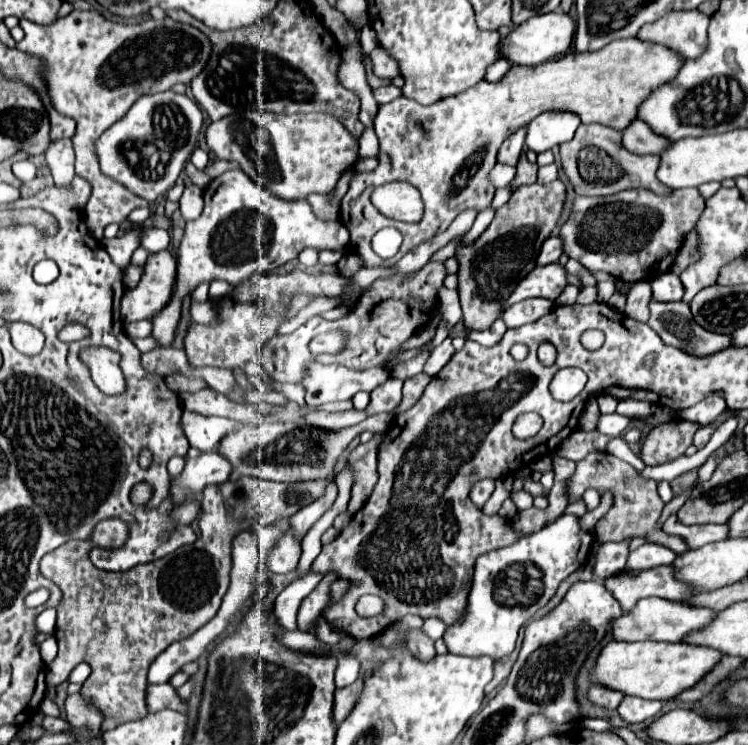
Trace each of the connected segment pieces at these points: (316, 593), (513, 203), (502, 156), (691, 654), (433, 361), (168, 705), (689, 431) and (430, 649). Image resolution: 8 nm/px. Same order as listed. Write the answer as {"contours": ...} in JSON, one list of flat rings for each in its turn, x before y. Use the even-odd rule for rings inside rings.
{"contours":[[[328,571,328,575,320,581,320,585,302,601,300,605,300,611,298,611,298,629,304,629,310,627,310,623,318,617,318,613,324,609,324,605,328,603,330,599,330,591,328,591,328,585,336,579,338,575,334,571]],[[552,181,548,185,524,185,514,191,510,201,502,205,490,227,472,243,458,249,458,295,464,313,464,327,468,331,484,331,504,313,504,299,512,295,516,283,536,267,536,255,544,239,552,233,562,217,566,201,566,185]],[[526,125,512,133,500,147,500,153,498,153,498,161,500,163,508,163,508,165,516,165,518,163,518,157,522,153,522,145,524,145,524,135,526,135]],[[612,641,602,649,592,671,592,681,604,683,606,687,622,691,624,695,636,695,650,701,670,701,680,695,680,691,700,683,700,679,704,679,702,675,708,675,708,671,716,667,722,657,724,655,712,651,712,647,688,647,686,643]],[[446,337,446,339,430,353,430,357,428,357,426,365,424,365,424,373,430,375,430,377,434,377,436,373,440,373,440,371,444,369,444,365,452,359,454,353,456,353,456,349,452,347,452,339]],[[172,683,148,685,146,707,148,707,148,713,156,713,156,711,162,711,162,709,172,709,172,711,180,711,182,715,188,715,188,701,180,699,180,695,172,687]],[[680,419,650,429,642,443,640,459,647,466,664,464,682,457,692,445,692,437,698,431,698,423]],[[420,629,418,631,410,631,406,635,406,643,408,643,408,651,420,659,420,661,428,661,436,657,436,649,434,649,434,641,428,639]]]}

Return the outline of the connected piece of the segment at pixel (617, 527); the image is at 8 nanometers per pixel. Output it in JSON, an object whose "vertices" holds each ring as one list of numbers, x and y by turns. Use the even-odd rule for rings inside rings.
{"vertices":[[592,453,586,459,578,461,578,475,572,477,570,481,570,501,576,501,576,489,588,489,594,487,598,491,610,489,614,493,614,505,612,509,596,523,594,527,594,537,598,543,606,541,624,541,624,539,634,539,634,537,644,537,648,543,660,543,674,553,684,553,688,551,688,545,684,539,678,539,674,535,664,535,664,531,658,525,658,519,664,507,664,502,660,499,656,491,656,481,642,479,634,467,628,463,608,455,608,453]]}

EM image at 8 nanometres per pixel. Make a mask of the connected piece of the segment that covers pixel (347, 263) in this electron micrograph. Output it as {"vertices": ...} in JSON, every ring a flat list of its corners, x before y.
{"vertices":[[346,253,340,261,338,261,338,271,344,276,344,277,351,277,352,275,356,274,356,271,362,267,362,261,354,255,354,253]]}

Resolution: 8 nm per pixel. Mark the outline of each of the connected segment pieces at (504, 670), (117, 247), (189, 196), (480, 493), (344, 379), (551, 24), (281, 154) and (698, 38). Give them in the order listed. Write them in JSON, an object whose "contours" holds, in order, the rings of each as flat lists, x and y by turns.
{"contours":[[[516,647,516,649,514,649,514,653,510,653,508,657,504,657,504,659,498,659,498,661,496,661,496,665,494,665,494,679,486,685,486,693,490,693,492,689,496,689,500,683,504,683,504,681,506,681,506,677,510,675,510,669,512,669,512,665,514,665,514,661,516,661,516,657,518,657,518,651,520,651,520,647]],[[126,231,124,235,120,237,114,237,114,239,104,239,104,249,108,245,108,255,110,259,118,265,118,267,128,267,128,263,131,261,132,253,136,251,136,240,131,240,131,232]],[[188,183,182,197,180,197,180,213,184,217,184,221,192,221,198,219,202,213,202,189]],[[480,479,476,485,472,485,470,489,470,499,478,505,484,507,484,503,488,501,488,497,494,491,494,479]],[[310,365,310,375,302,381,306,387,308,405,324,405,334,401,348,401,358,391,374,391,390,379,390,373,384,369,354,371,342,365]],[[554,11,548,15,536,15,526,23,518,25,516,29,510,31,510,35,504,41,500,41,498,47,500,47,500,55,516,65,540,65,548,59,564,57,572,47,574,35,576,35,576,21,572,19,572,15]],[[234,113,210,123,206,143,218,159,238,161,262,189,282,199,304,199,310,193,330,195,340,175,358,159,356,137,336,117,324,113]],[[674,11,660,17,656,23,644,25,638,37,666,45,686,59,698,59,706,51,708,23,710,17,700,11]]]}

